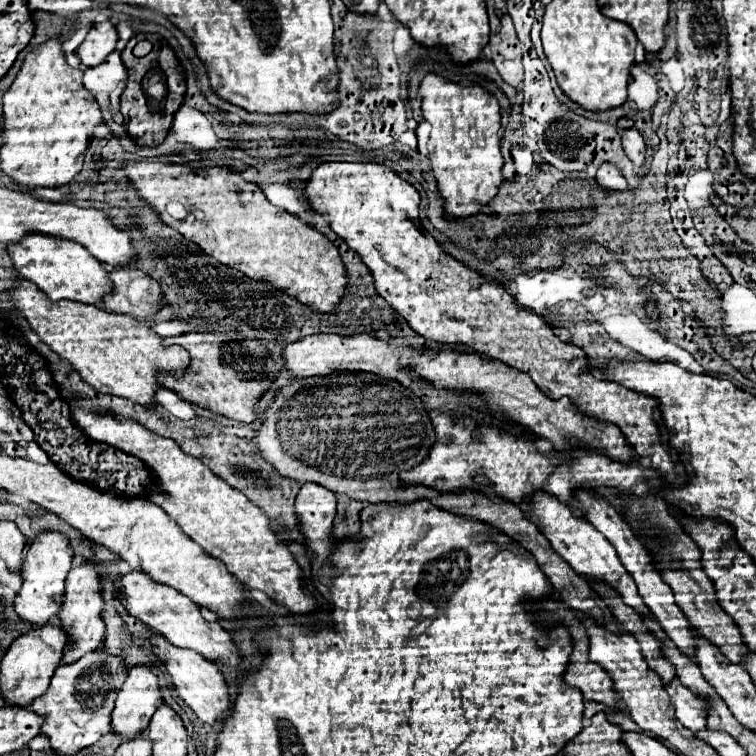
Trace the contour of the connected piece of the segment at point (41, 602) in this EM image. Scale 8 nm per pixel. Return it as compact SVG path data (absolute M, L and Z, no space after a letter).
M41 531L39 537L29 545L23 567L23 587L15 597L15 611L23 621L45 625L53 617L65 597L65 577L73 565L73 549L69 539L59 531Z

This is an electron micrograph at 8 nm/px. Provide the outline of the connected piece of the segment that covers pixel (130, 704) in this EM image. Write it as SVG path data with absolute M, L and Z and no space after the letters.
M135 665L117 693L113 709L113 731L123 739L135 737L149 725L155 709L161 703L159 679L147 665Z

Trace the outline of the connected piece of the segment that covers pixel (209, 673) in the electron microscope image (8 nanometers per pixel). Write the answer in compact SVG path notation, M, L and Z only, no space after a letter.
M159 633L153 635L151 639L153 651L159 657L161 663L167 665L167 671L171 673L173 687L177 689L177 695L193 709L193 713L207 725L215 725L215 721L223 715L229 713L231 709L231 699L229 699L229 683L225 681L223 673L207 659L197 655L195 651L173 647L169 641L165 641Z

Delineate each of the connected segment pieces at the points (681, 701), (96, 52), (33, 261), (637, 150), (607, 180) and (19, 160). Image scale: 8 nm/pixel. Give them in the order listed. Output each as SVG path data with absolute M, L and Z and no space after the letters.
M677 677L671 679L671 683L665 685L665 691L671 697L671 703L675 707L675 717L691 731L705 729L705 703L699 701L695 693L691 693L687 687L681 685Z
M103 21L103 23L95 23L85 41L79 45L77 53L83 65L87 67L95 67L99 63L103 63L107 59L109 53L115 51L117 45L117 29L111 21Z
M25 235L19 243L7 245L7 253L13 259L19 277L33 281L53 301L71 299L97 305L99 299L111 291L107 269L103 269L103 265L79 243L53 235Z
M635 127L631 129L623 129L621 131L621 141L623 141L623 149L625 149L625 155L635 163L635 165L643 165L645 161L645 141L643 137L639 135L639 131Z
M603 163L597 171L597 177L601 187L609 189L609 191L621 191L621 189L627 189L627 179L623 177L621 169L615 165L615 163Z
M59 37L47 39L45 43L37 45L37 49L25 55L21 71L17 73L9 91L3 95L5 139L1 143L1 169L3 173L11 175L15 183L27 187L57 187L71 183L75 175L81 171L83 161L79 159L89 145L93 129L103 121L99 103L95 101L93 93L85 89L81 79L83 79L83 71L73 69L67 63Z

